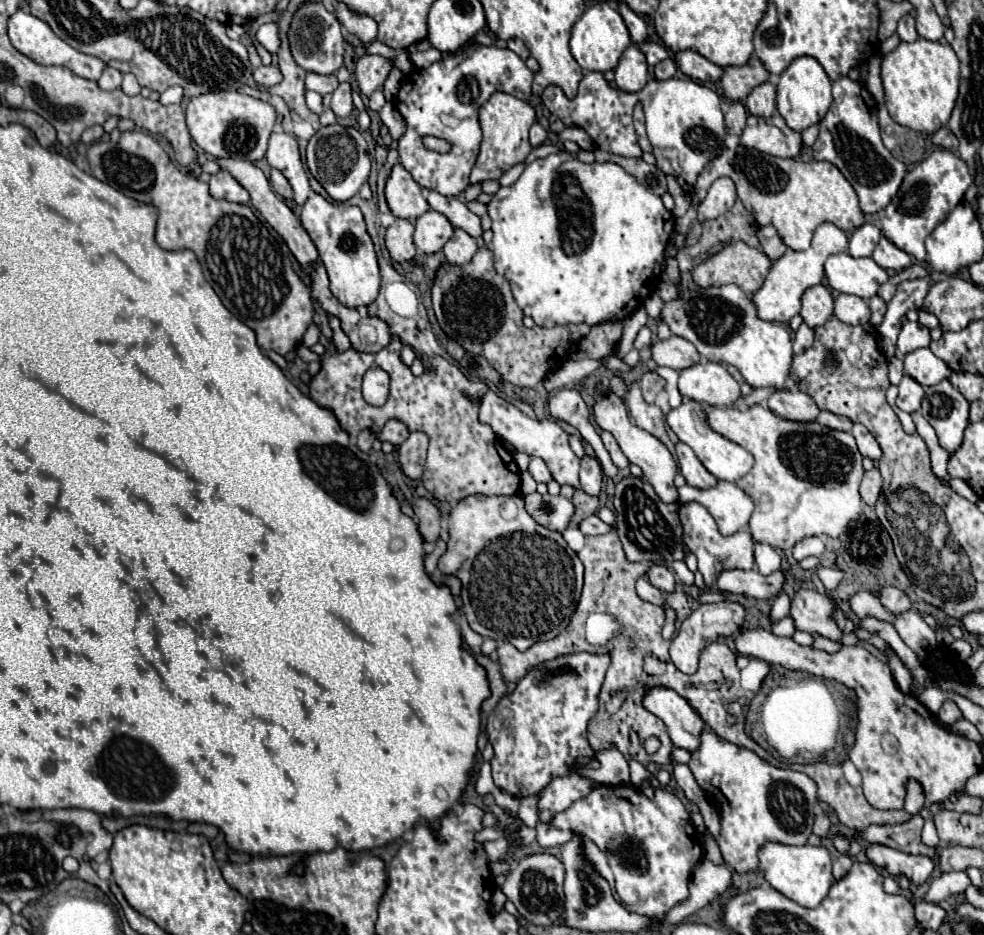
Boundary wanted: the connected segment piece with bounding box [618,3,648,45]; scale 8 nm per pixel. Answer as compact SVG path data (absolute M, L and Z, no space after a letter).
M618 5L618 11L620 11L620 15L622 15L622 19L624 19L624 23L626 23L626 27L628 27L628 31L630 31L630 37L632 37L632 43L634 45L640 45L640 43L644 43L644 39L648 39L648 27L646 27L646 23L634 13L634 11L630 11L626 5Z

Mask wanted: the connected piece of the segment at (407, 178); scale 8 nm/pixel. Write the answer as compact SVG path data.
M400 163L392 167L384 193L386 193L386 201L394 217L414 221L416 217L420 217L422 213L430 209L430 205L422 197L420 185L412 179L412 175Z

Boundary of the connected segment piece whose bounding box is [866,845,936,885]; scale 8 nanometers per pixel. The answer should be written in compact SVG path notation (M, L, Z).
M870 845L866 853L868 853L870 863L884 867L892 877L906 875L910 883L914 885L926 883L936 867L934 859L926 855L908 855L904 851L898 851L886 845Z

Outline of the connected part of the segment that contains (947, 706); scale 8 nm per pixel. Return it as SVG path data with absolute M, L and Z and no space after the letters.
M946 701L946 703L940 707L940 711L938 711L938 719L940 719L942 723L946 723L946 725L952 725L952 723L960 721L962 715L960 715L960 709L956 707L954 701Z

